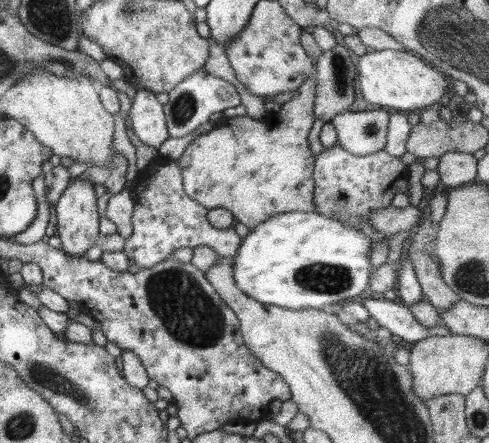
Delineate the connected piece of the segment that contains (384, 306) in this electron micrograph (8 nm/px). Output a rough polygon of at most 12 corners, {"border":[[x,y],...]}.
{"border":[[374,296],[362,304],[381,327],[408,343],[453,334],[421,325],[408,307]]}

